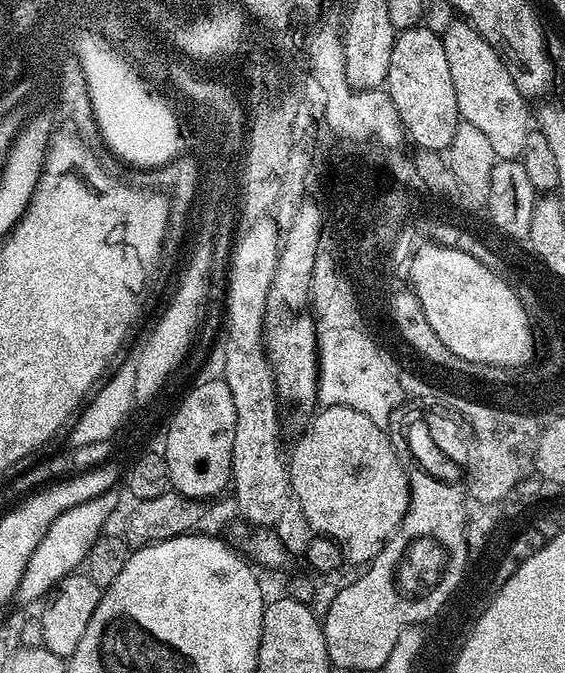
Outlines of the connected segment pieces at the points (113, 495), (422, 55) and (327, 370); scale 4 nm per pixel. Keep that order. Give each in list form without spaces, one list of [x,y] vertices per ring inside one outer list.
[[[116,490],[98,494],[98,498],[90,498],[90,502],[70,506],[66,514],[58,514],[58,518],[50,522],[50,530],[46,530],[42,542],[38,542],[34,554],[30,554],[30,562],[26,562],[26,570],[18,582],[17,601],[24,604],[43,601],[62,578],[73,575],[83,565],[90,546],[94,546],[111,512],[118,506],[119,496],[120,492]]]
[[[424,27],[405,28],[397,35],[390,54],[386,91],[394,102],[394,110],[398,110],[398,118],[404,126],[407,139],[412,139],[417,149],[443,153],[454,138],[457,124],[461,123],[460,103],[456,97],[454,78],[450,74],[450,62],[446,62],[443,39]]]
[[[367,331],[318,332],[318,363],[320,373],[316,376],[316,400],[320,408],[346,406],[366,414],[370,422],[384,426],[392,411],[406,400],[400,385],[398,372],[388,365],[384,352],[367,336]]]

